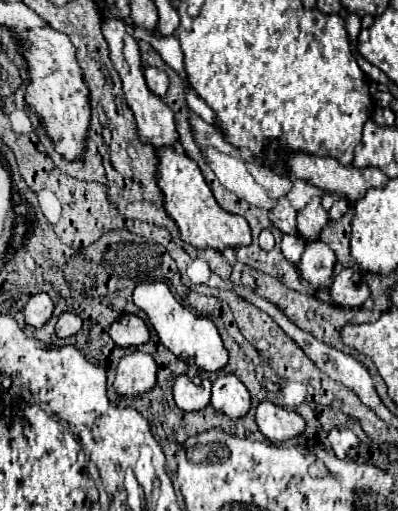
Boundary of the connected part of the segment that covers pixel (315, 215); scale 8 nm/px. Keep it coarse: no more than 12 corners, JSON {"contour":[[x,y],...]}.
{"contour":[[322,198],[298,212],[298,232],[316,240],[328,222]]}

